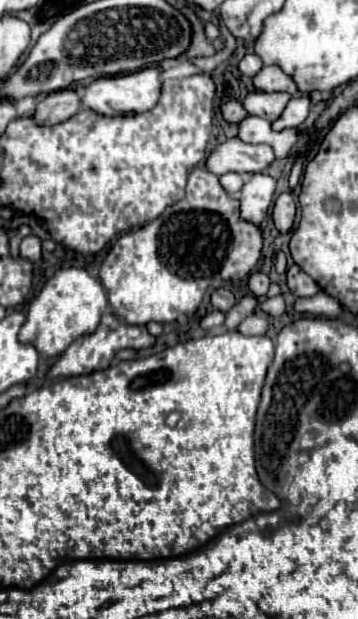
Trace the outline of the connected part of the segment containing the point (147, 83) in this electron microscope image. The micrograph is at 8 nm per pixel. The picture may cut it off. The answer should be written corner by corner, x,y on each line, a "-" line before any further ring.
143,69
129,75
119,77
101,77
95,79
83,93
81,105
89,107
93,113
109,115
109,117
121,117
121,115
135,115
145,113
151,109
159,99
159,71
157,69

